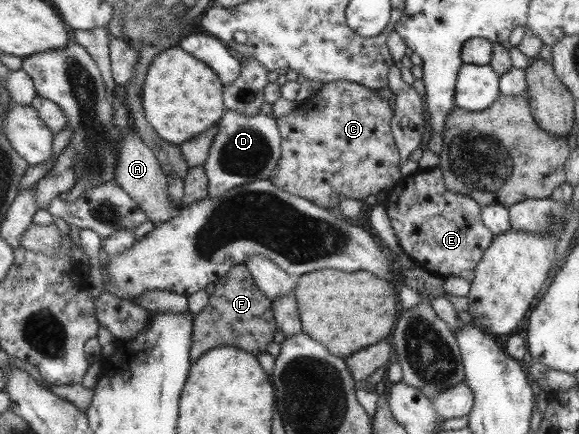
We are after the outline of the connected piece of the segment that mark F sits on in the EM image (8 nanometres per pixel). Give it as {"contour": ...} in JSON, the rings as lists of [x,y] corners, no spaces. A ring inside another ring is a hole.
{"contour":[[[235,264],[214,285],[207,305],[193,315],[192,342],[189,350],[190,364],[193,364],[203,352],[230,346],[252,353],[254,356],[266,353],[266,344],[272,340],[277,329],[271,308],[271,300],[258,290],[250,273],[243,264]]]}

